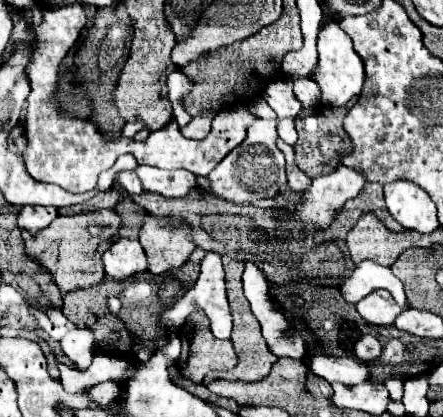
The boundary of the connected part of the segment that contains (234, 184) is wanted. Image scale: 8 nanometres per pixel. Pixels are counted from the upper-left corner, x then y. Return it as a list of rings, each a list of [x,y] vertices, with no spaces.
[[[254,120],[254,124],[248,128],[246,140],[234,148],[234,152],[226,154],[226,158],[208,174],[210,192],[216,198],[234,204],[254,204],[262,198],[274,198],[280,192],[280,186],[288,184],[284,156],[274,144],[276,138],[276,120]]]

